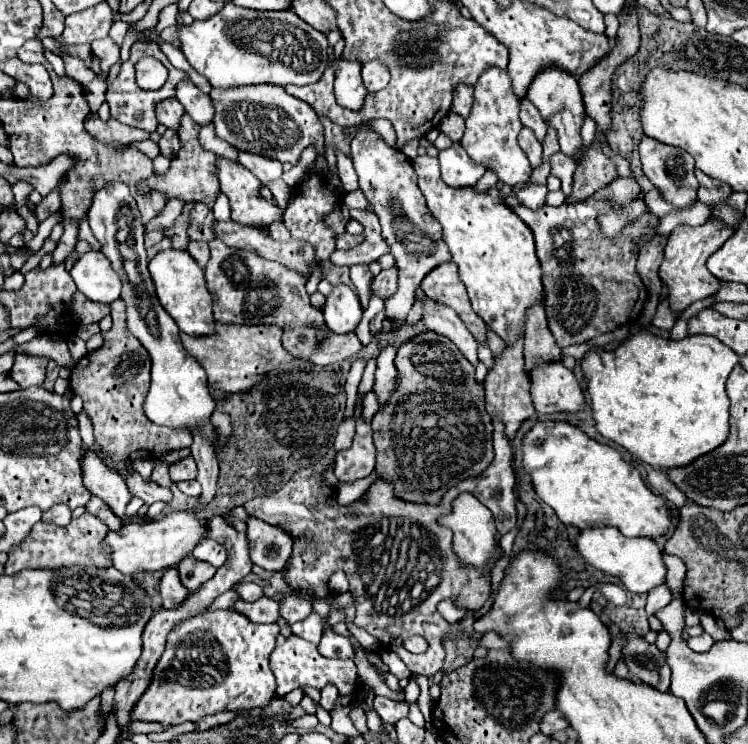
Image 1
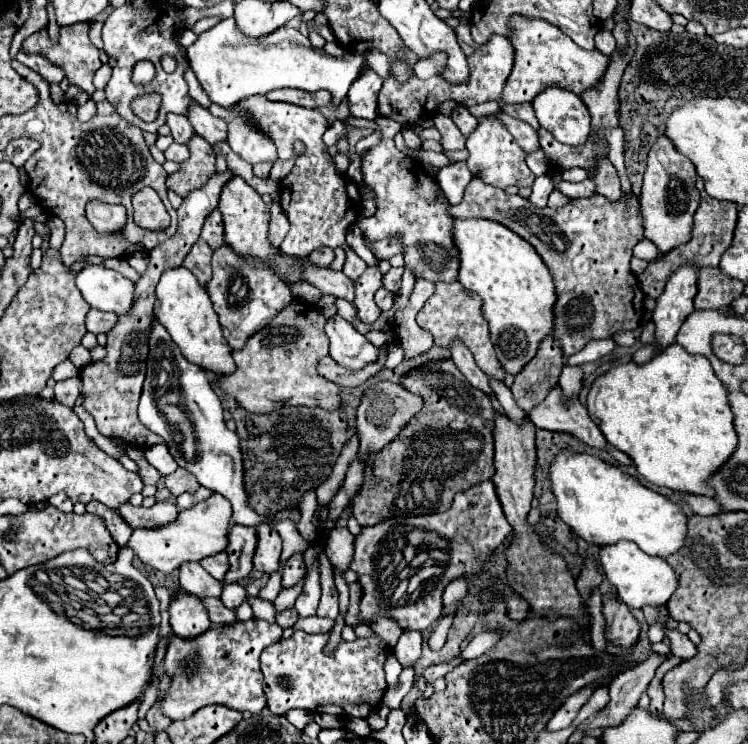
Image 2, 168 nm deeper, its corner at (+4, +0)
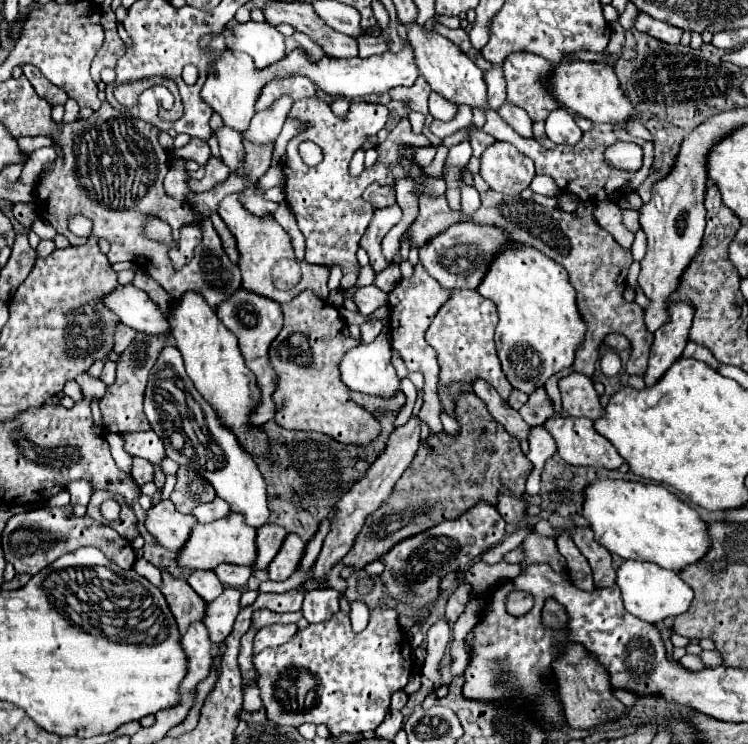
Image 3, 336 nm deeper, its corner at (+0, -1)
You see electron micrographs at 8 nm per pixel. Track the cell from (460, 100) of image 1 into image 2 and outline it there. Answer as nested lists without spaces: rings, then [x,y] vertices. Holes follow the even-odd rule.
[[[458,104],[458,108],[452,110],[452,120],[454,120],[454,124],[460,128],[460,132],[464,136],[468,136],[476,128],[476,122],[478,122],[476,116],[464,104]]]

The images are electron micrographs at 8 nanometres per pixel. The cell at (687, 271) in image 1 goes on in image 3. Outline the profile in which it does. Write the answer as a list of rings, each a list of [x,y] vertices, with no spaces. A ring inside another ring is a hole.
[[[672,303],[668,313],[670,313],[670,323],[654,333],[648,371],[644,375],[646,387],[652,387],[660,381],[660,377],[670,369],[670,365],[682,357],[682,351],[688,343],[688,331],[694,315],[692,305]]]

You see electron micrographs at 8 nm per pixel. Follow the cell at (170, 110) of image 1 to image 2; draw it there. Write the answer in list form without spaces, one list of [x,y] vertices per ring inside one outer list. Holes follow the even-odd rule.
[[[168,114],[166,124],[172,130],[172,138],[180,144],[186,144],[186,140],[190,140],[190,136],[194,134],[194,128],[190,126],[188,118],[182,116],[182,114]]]

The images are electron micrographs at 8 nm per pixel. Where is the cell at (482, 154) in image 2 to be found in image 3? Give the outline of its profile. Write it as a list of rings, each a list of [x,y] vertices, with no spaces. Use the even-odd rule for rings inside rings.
[[[502,141],[490,145],[480,161],[480,175],[484,181],[504,195],[520,195],[536,175],[534,163],[518,153],[514,145],[506,145]]]

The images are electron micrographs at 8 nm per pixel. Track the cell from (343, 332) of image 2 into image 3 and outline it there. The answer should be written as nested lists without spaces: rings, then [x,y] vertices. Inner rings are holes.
[[[388,327],[382,329],[382,333],[376,337],[374,343],[370,345],[358,345],[356,349],[352,349],[350,353],[346,353],[346,357],[342,359],[340,365],[342,371],[342,381],[348,385],[348,389],[364,393],[364,395],[372,395],[372,397],[382,397],[382,399],[390,399],[400,391],[400,379],[396,375],[396,369],[390,361],[390,337],[388,337]]]

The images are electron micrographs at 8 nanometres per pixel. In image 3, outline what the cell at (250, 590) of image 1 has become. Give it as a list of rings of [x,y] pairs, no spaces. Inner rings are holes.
[[[226,587],[220,597],[208,603],[202,623],[206,625],[210,633],[210,641],[220,649],[222,641],[230,635],[230,629],[236,621],[236,615],[240,611],[240,591]]]

